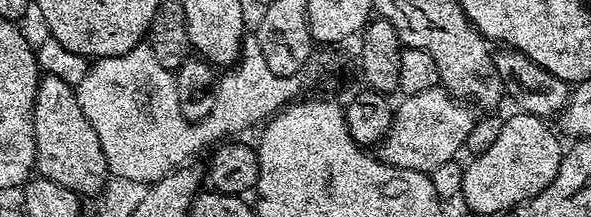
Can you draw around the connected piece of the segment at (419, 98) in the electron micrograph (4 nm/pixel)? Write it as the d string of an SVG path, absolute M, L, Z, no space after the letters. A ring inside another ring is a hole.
M441 86L420 90L420 94L406 96L403 101L402 105L399 103L394 109L390 132L377 145L379 160L404 170L429 174L436 170L436 166L444 166L444 162L455 159L459 155L457 152L461 153L465 149L466 139L476 119L475 109L469 103L451 96Z

